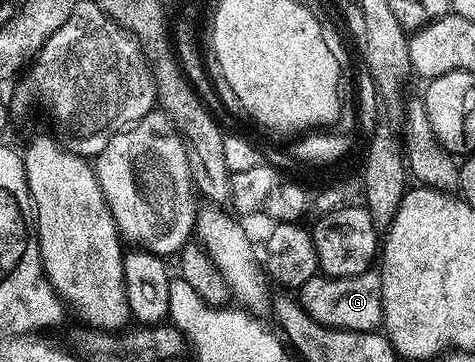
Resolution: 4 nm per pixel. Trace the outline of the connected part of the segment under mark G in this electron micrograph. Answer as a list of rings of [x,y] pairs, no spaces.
[[[373,269],[347,278],[327,278],[319,272],[296,291],[299,304],[331,330],[373,330],[382,326],[382,276]]]

